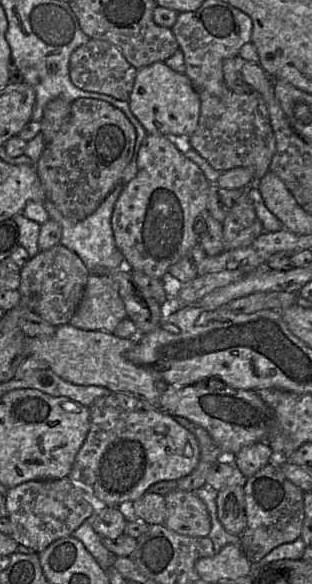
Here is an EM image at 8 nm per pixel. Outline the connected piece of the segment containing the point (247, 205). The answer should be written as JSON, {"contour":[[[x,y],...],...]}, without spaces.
{"contour":[[[246,188],[222,222],[225,251],[245,247],[265,232]]]}

